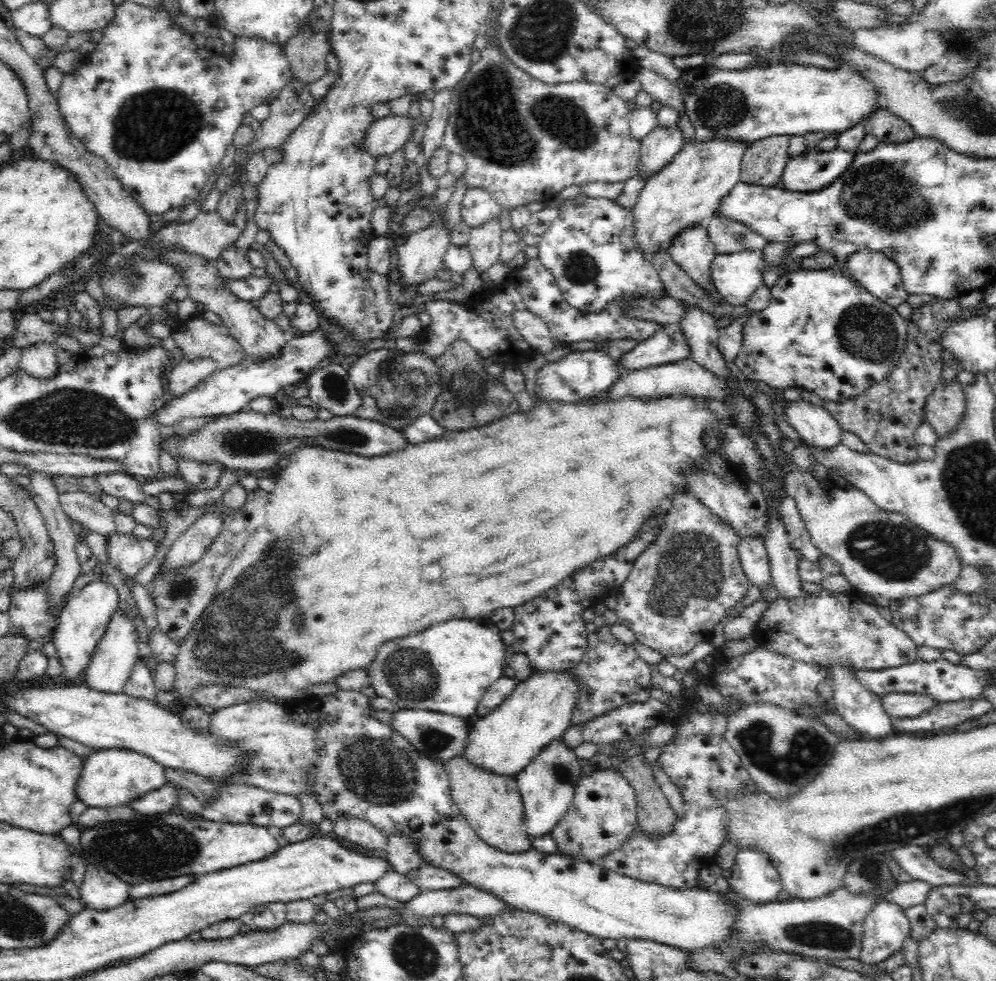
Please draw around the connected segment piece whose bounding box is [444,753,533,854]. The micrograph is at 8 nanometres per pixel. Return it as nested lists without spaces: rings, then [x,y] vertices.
[[[462,754],[444,762],[453,801],[460,814],[486,844],[508,854],[520,854],[532,849],[532,840],[523,832],[525,809],[515,778],[490,773],[470,765]]]

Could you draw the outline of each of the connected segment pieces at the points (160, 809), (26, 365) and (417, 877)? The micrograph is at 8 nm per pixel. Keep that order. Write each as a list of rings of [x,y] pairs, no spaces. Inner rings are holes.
[[[166,783],[159,789],[153,790],[148,794],[142,795],[142,798],[135,800],[129,804],[132,810],[137,814],[149,815],[166,812],[177,812],[179,798],[177,795],[177,787],[172,783]]]
[[[46,342],[39,343],[38,346],[25,347],[20,369],[34,378],[49,379],[59,369],[57,348]]]
[[[423,865],[416,871],[407,872],[405,875],[411,883],[414,883],[421,892],[448,890],[463,885],[461,878],[458,878],[452,871],[446,871],[442,868]]]

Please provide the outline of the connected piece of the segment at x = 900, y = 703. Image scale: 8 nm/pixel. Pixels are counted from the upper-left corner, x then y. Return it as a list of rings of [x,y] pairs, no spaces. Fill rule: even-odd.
[[[889,692],[880,695],[880,703],[882,703],[882,709],[886,711],[889,717],[914,718],[914,716],[930,710],[937,702],[928,696],[916,693]]]

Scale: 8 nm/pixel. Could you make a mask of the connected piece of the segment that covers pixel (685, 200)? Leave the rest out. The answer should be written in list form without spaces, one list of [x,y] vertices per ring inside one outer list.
[[[694,136],[684,141],[678,154],[645,182],[638,202],[632,208],[635,242],[645,258],[651,261],[654,250],[668,250],[682,230],[698,222],[706,223],[713,216],[718,204],[740,182],[741,162],[748,146],[743,140],[710,138],[700,142]]]

